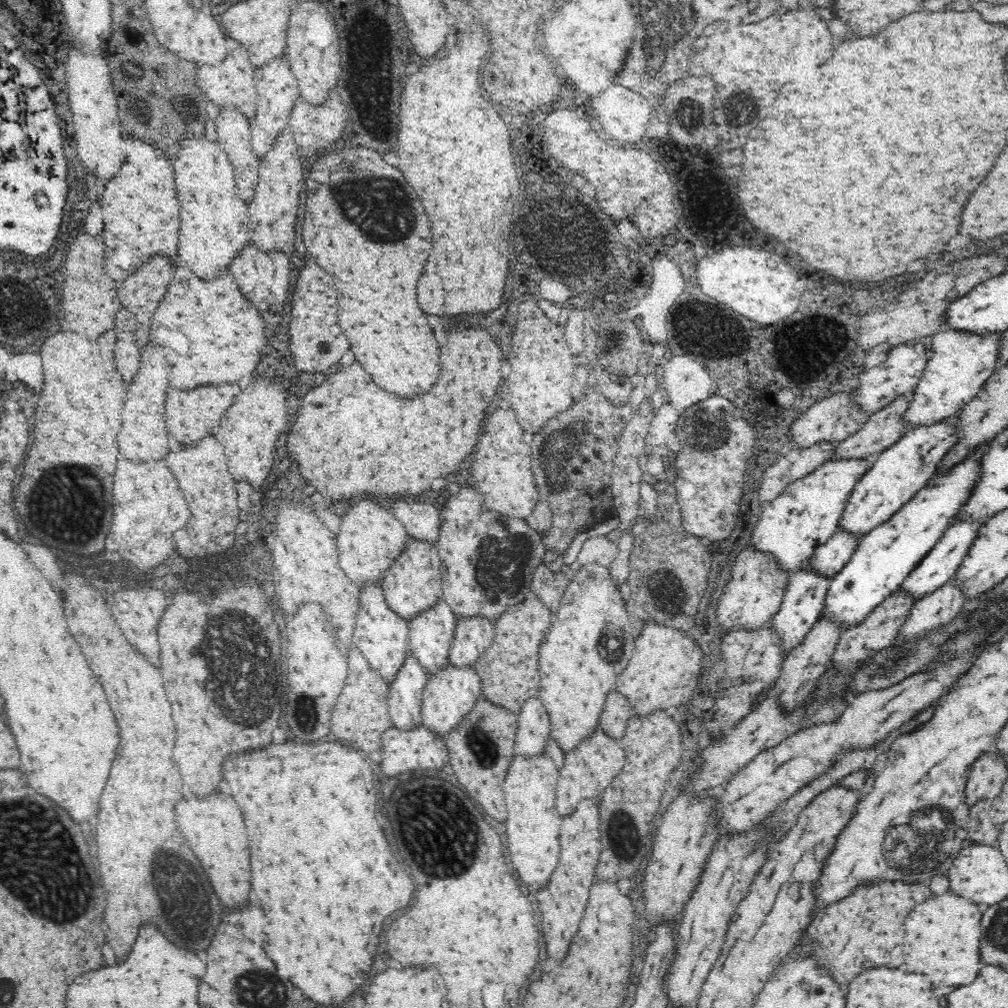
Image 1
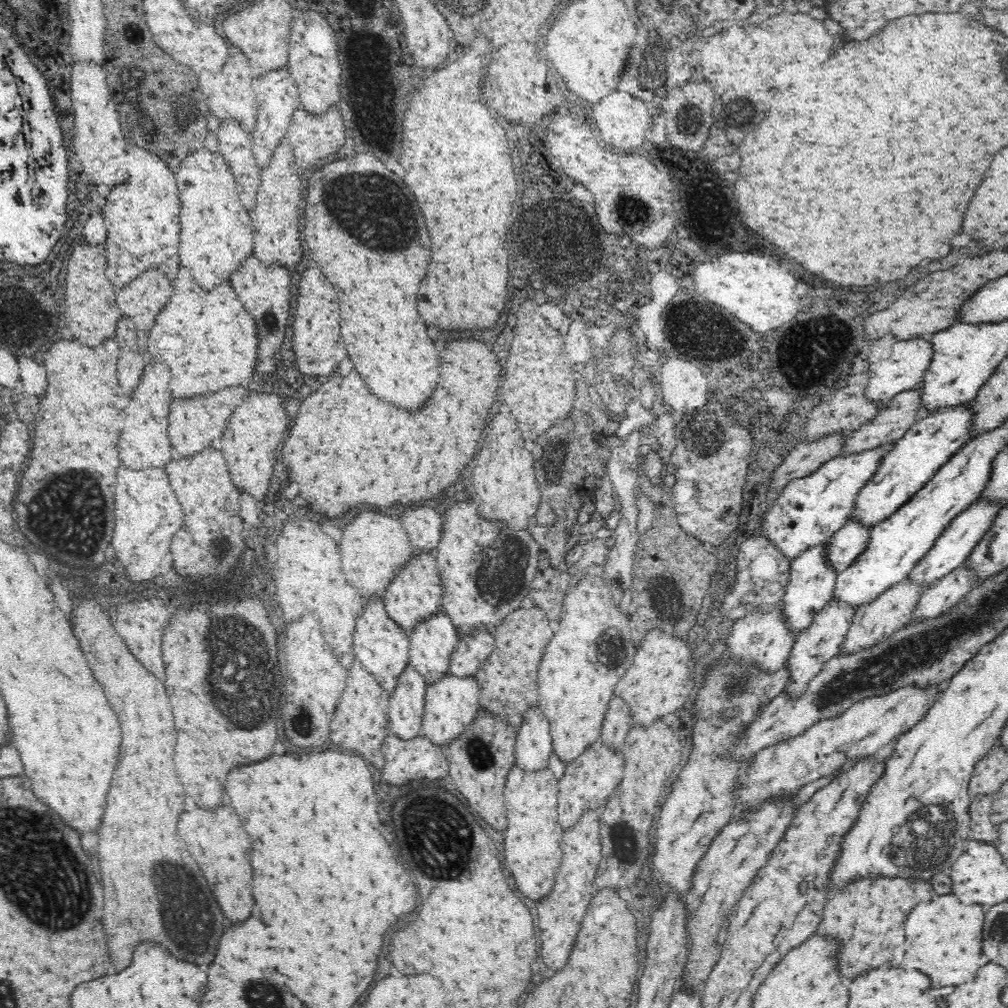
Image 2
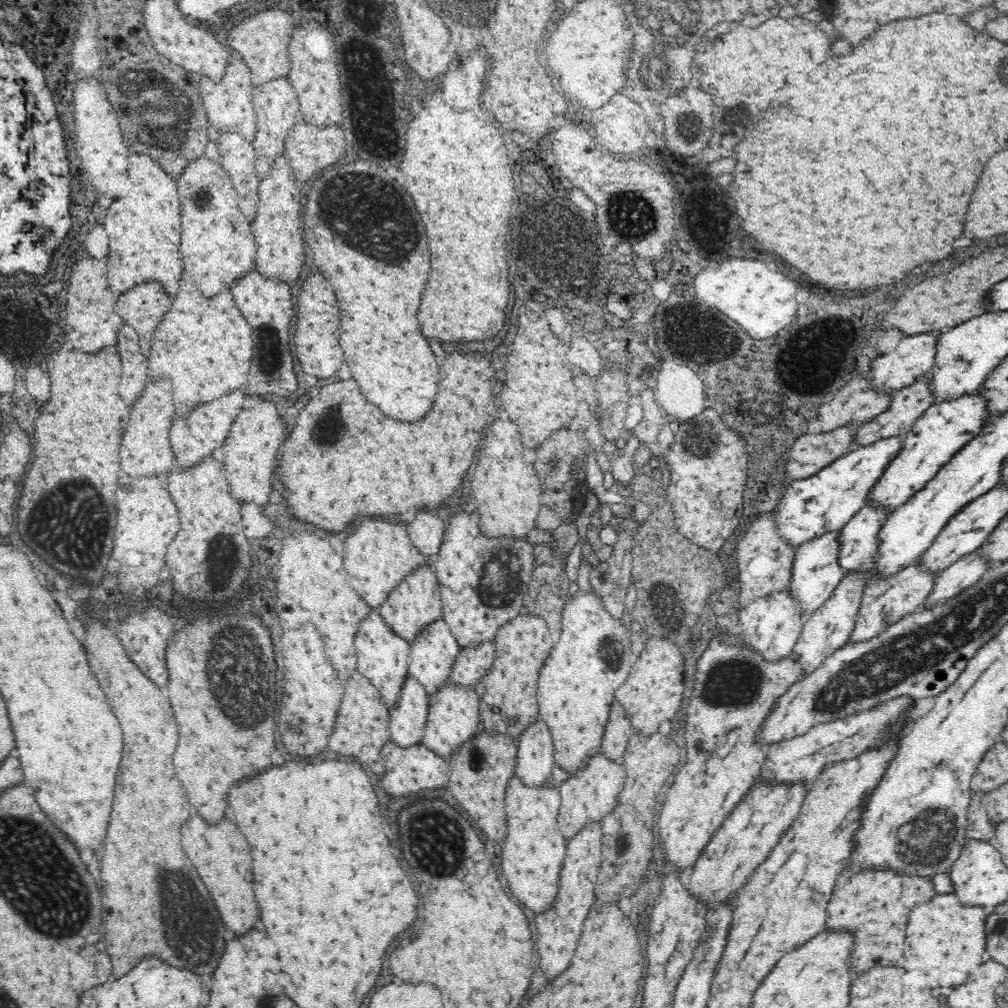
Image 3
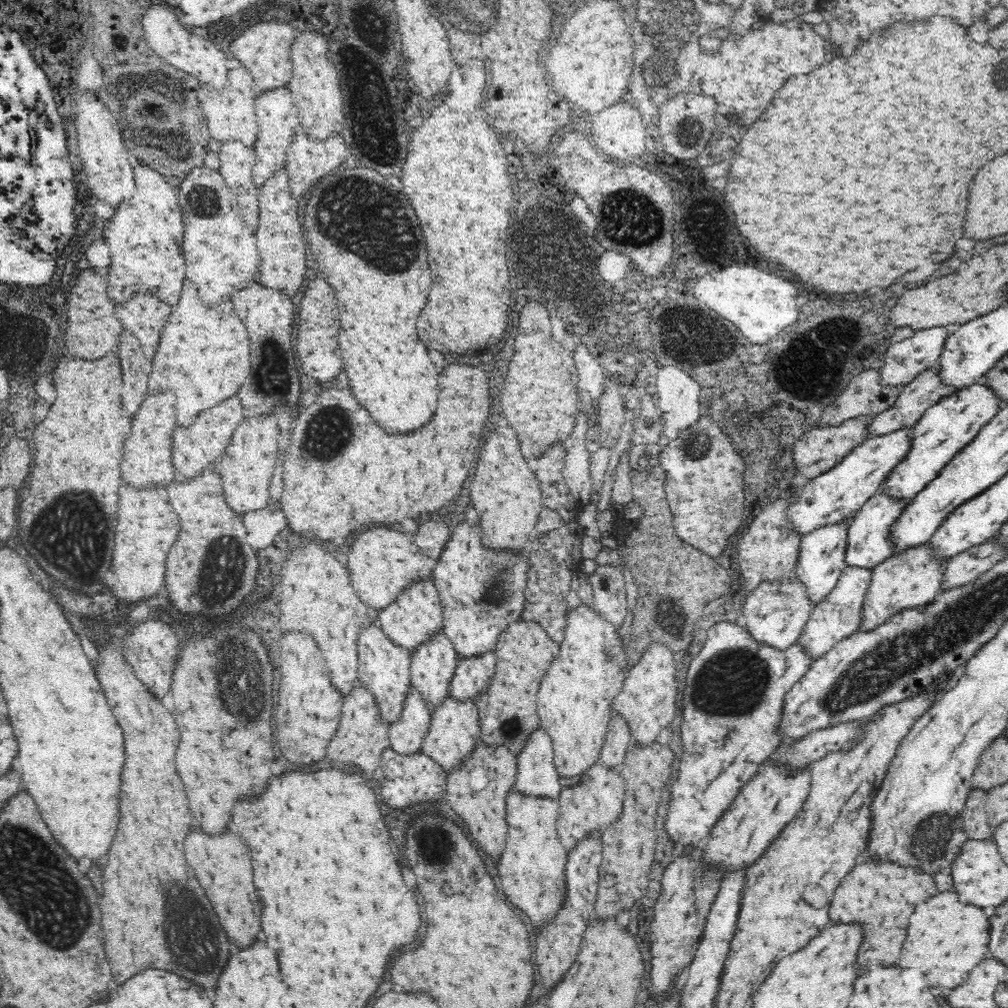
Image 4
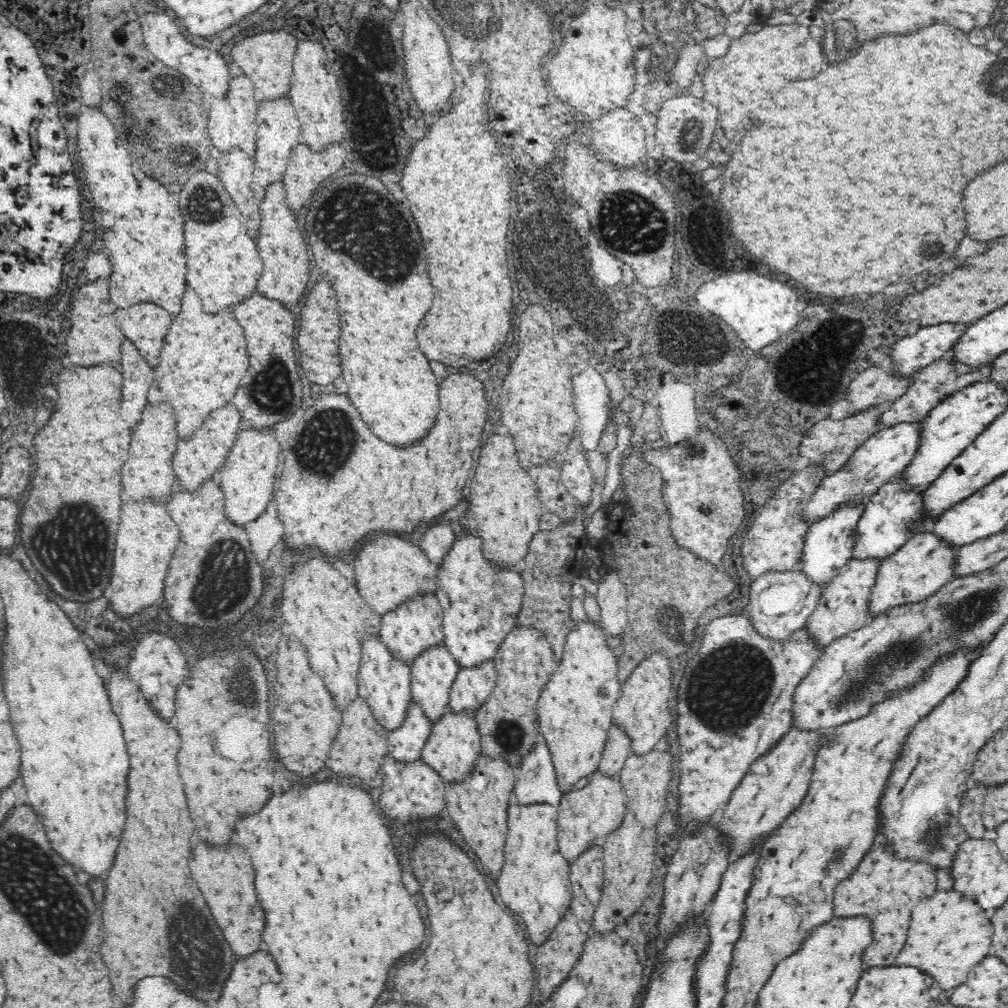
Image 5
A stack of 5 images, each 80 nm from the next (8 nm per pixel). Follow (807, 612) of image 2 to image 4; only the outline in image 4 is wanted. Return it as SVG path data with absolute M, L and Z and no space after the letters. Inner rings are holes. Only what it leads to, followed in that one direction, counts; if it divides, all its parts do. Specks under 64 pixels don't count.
M847 522L814 530L802 537L799 542L798 559L795 562L795 578L806 589L807 600L811 606L822 602L832 588L838 584L842 571L847 567L844 562L846 554Z

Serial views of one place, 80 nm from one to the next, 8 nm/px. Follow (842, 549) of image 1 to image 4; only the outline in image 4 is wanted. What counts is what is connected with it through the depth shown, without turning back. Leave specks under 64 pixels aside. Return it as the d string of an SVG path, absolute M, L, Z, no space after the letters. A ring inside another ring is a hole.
M882 491L864 503L864 506L847 524L846 554L844 554L844 562L847 567L873 569L881 562L891 558L891 542L887 536L887 531L891 522L901 513L905 506L906 502L892 500Z

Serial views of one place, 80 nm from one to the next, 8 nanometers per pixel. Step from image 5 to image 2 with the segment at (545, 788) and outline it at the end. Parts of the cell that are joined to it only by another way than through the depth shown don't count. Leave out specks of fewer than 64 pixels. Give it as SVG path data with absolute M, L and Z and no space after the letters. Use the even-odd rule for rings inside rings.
M530 706L522 724L517 727L515 738L515 757L518 765L534 770L544 766L550 756L550 722L540 706Z

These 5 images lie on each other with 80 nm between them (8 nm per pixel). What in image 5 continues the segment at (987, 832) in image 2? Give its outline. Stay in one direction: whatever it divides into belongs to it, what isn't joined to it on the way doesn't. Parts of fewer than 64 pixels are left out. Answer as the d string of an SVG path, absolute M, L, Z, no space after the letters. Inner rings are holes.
M981 784L968 789L968 792L964 794L962 806L960 806L960 825L962 825L964 832L969 835L969 838L974 840L984 839L982 834L987 830L983 823L982 808L988 791L989 788Z

